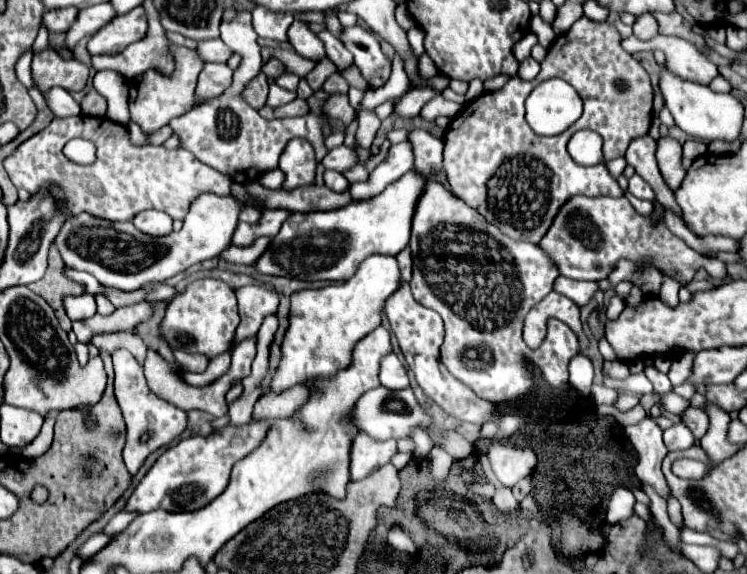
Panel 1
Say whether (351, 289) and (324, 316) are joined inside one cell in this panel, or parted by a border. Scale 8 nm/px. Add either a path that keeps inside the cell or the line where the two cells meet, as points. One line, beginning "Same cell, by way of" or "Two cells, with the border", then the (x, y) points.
Same cell, by way of (336, 301)

